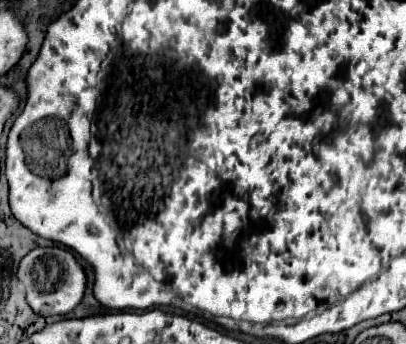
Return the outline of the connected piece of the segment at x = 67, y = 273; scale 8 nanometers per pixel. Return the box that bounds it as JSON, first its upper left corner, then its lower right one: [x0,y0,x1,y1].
[17,246,85,316]

